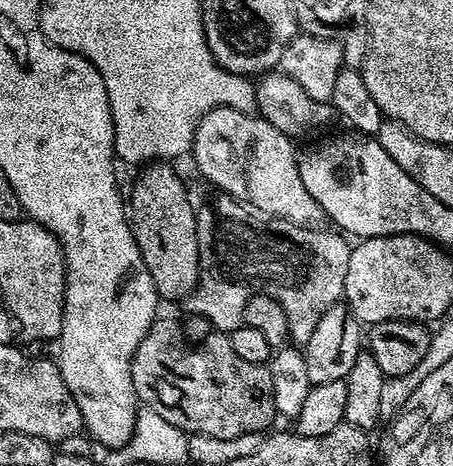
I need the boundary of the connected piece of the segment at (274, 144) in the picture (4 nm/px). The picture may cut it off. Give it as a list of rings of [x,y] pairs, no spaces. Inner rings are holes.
[[[213,108],[198,121],[196,134],[193,135],[191,157],[193,156],[200,174],[213,185],[222,188],[229,195],[226,197],[255,206],[286,224],[317,226],[326,219],[325,211],[319,202],[315,202],[315,198],[311,198],[311,194],[307,194],[307,186],[303,186],[303,178],[299,178],[299,152],[298,149],[293,149],[293,144],[290,137],[263,118],[234,108]]]

